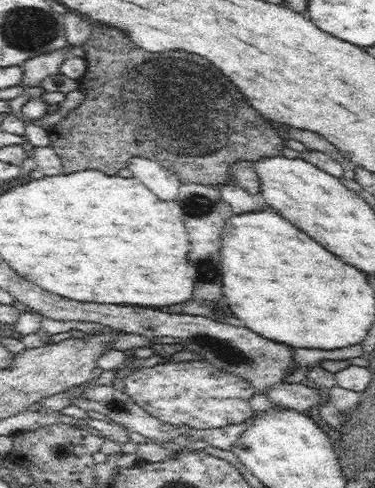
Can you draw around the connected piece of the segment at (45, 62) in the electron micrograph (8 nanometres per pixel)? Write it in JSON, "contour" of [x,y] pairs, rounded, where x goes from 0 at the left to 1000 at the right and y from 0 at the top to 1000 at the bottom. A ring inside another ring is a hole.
{"contour":[[[179,96],[155,98],[139,109],[104,111],[59,127],[61,164],[56,172],[72,178],[107,176],[125,156],[141,156],[160,148],[165,127],[181,119]]]}

